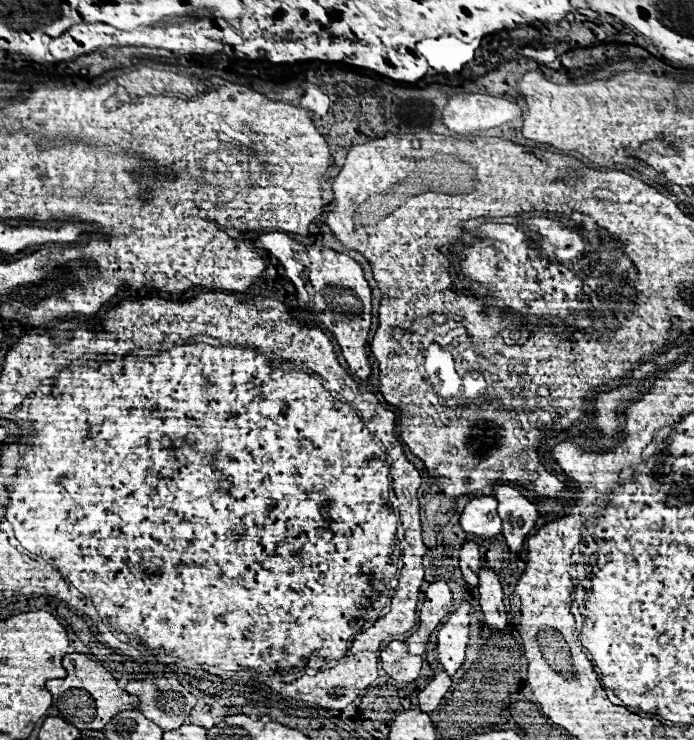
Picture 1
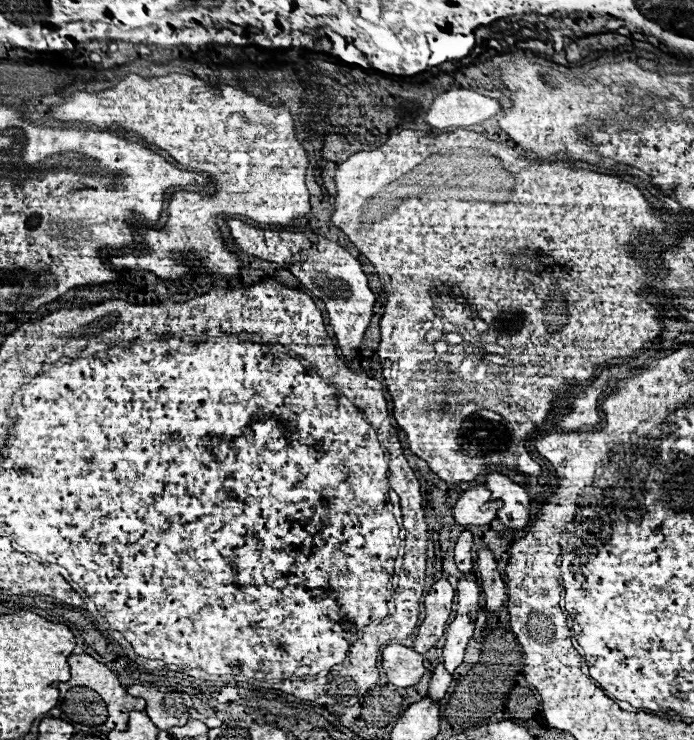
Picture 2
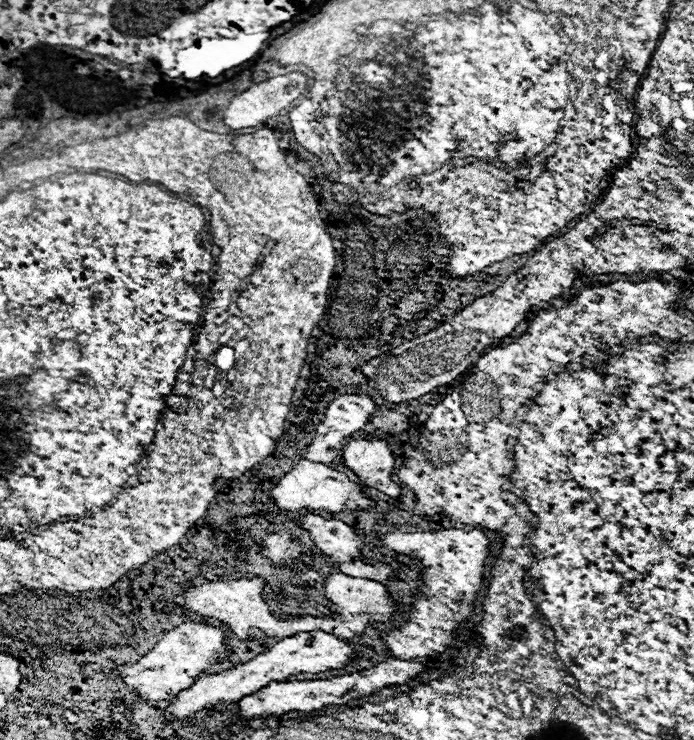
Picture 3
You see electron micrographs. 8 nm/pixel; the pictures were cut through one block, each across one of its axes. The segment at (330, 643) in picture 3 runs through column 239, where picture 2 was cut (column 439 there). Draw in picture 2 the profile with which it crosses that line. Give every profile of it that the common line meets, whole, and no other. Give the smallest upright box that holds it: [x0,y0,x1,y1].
[428,664,452,700]

